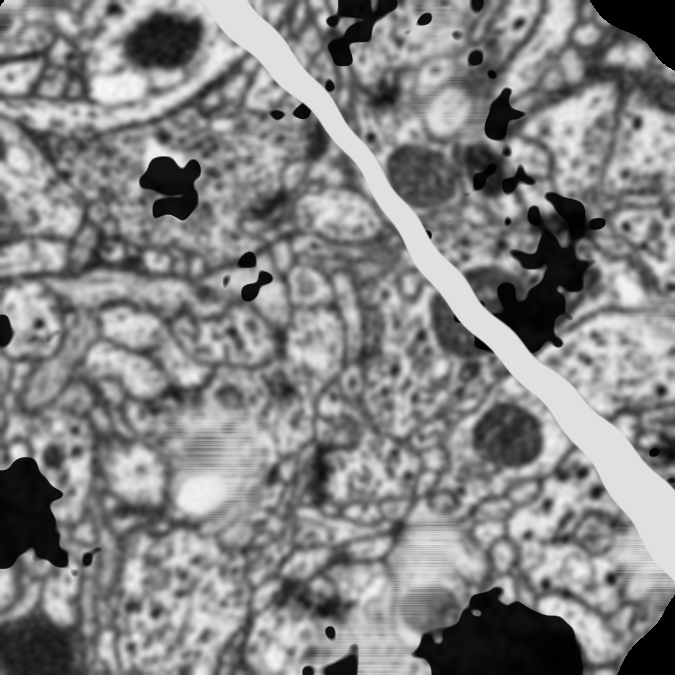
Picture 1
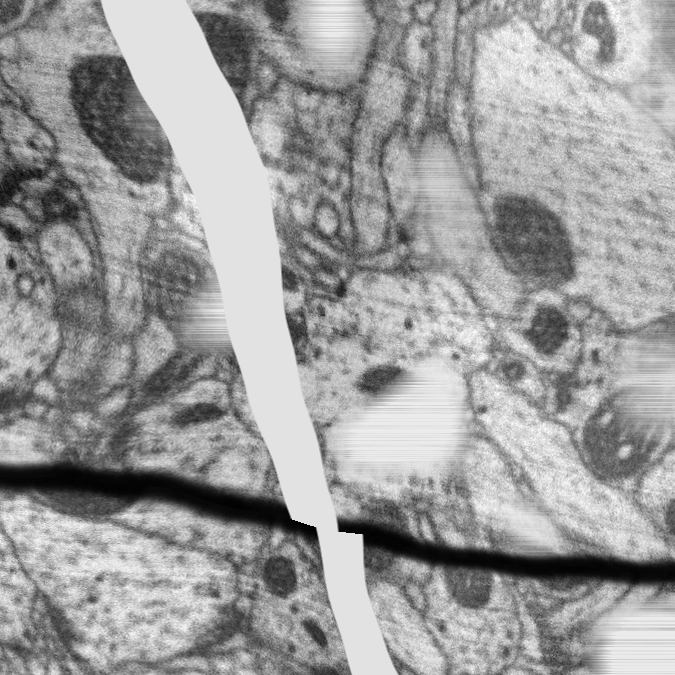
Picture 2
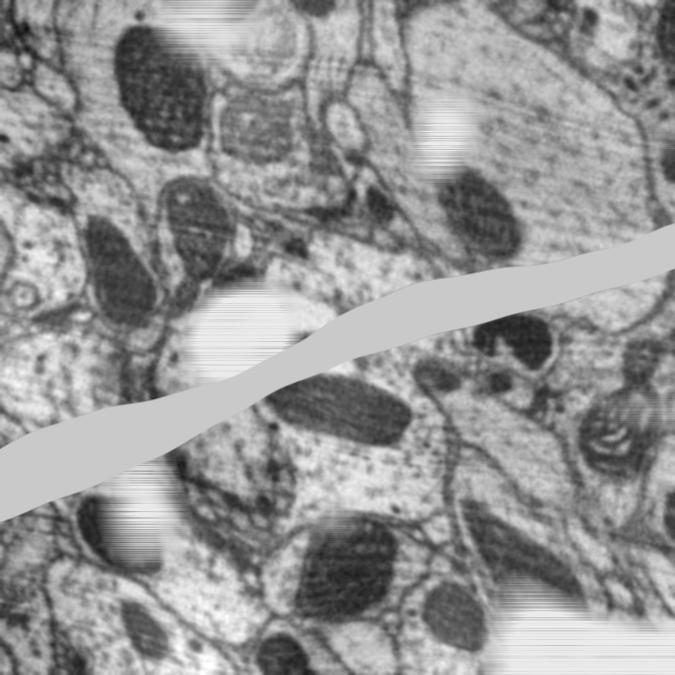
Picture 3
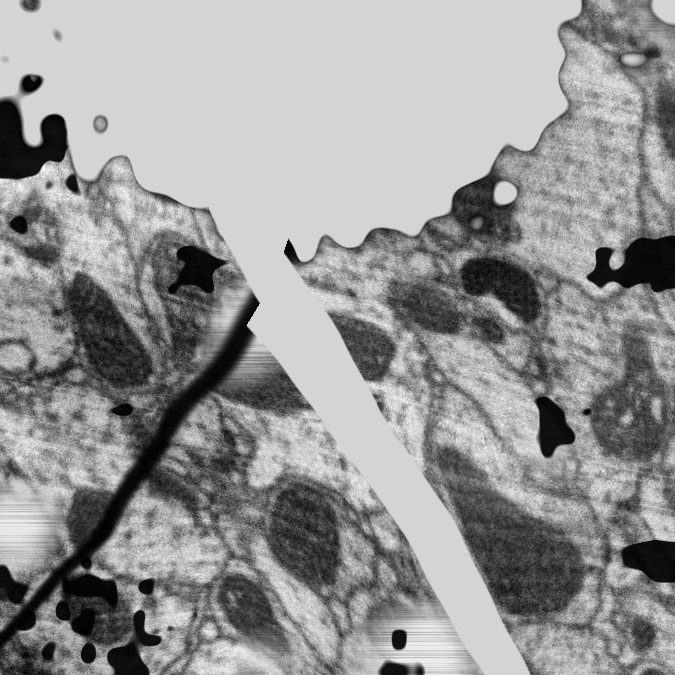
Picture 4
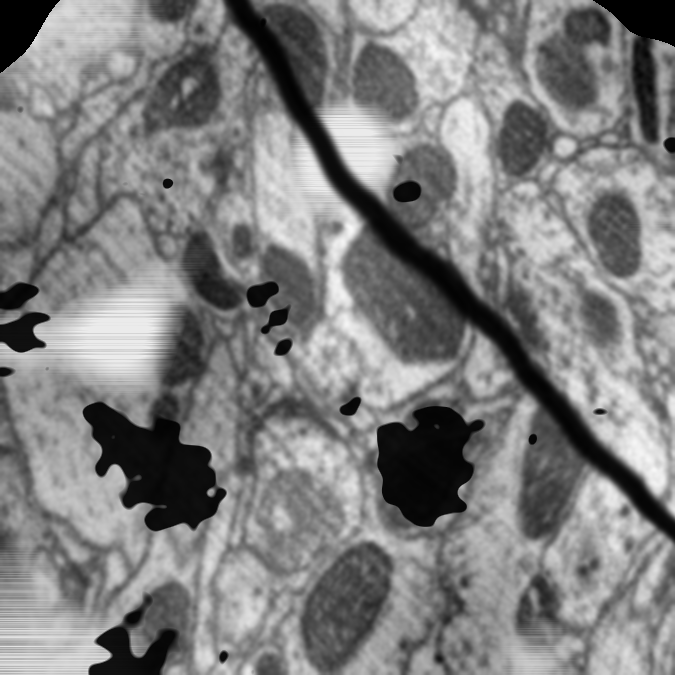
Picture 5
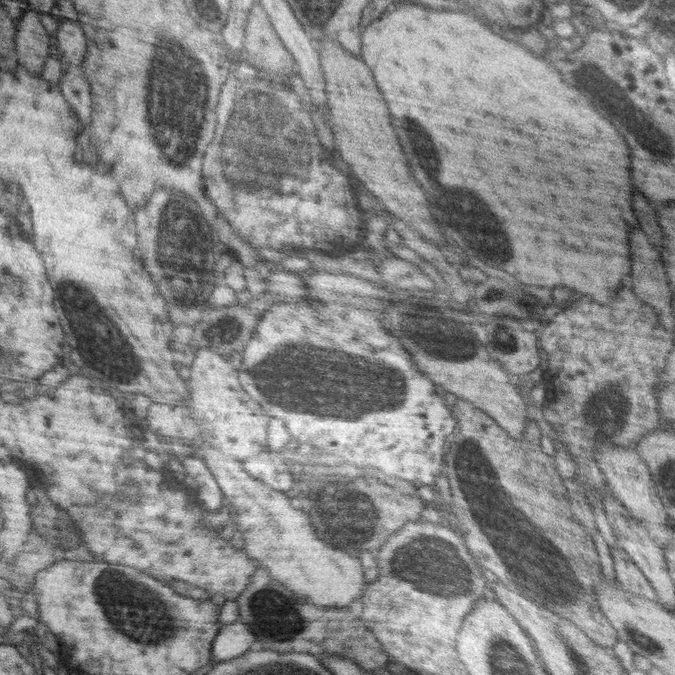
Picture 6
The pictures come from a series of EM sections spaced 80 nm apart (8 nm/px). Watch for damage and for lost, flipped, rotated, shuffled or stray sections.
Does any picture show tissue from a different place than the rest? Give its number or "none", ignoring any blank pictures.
1

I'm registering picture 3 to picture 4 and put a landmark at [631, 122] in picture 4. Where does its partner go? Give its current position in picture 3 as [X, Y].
[628, 151]

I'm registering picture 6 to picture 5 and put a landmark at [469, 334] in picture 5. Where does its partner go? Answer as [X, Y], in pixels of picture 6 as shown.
[248, 388]

